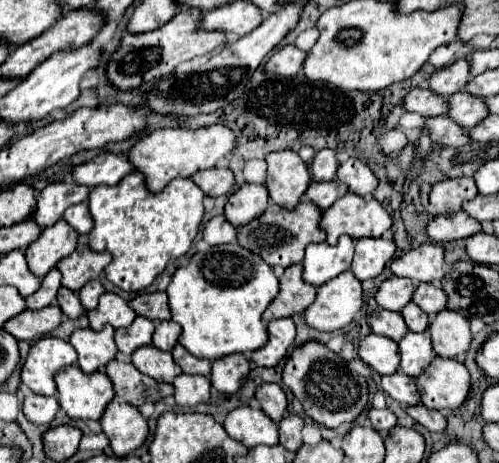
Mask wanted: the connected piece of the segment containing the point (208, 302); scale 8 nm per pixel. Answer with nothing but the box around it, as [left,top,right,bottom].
[167,243,279,361]

